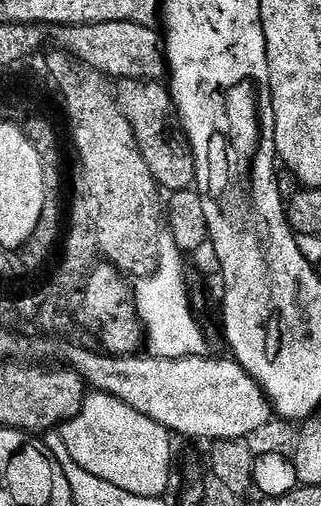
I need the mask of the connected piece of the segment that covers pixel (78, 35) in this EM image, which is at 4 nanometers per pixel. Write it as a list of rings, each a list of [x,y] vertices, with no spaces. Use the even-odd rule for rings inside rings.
[[[112,22],[111,24],[83,24],[82,26],[52,27],[52,45],[64,50],[113,80],[162,81],[167,74],[167,59],[162,35],[152,26]]]

